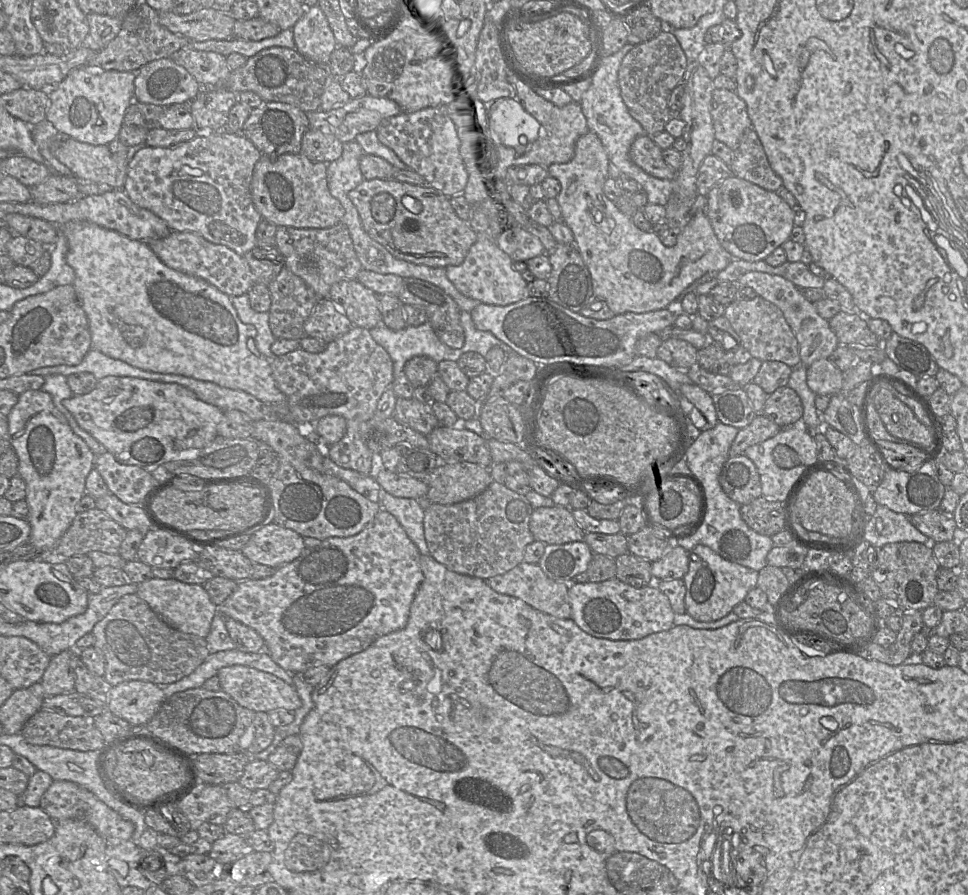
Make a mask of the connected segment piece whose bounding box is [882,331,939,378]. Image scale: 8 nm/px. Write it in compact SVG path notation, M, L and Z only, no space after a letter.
M894 331L883 341L882 347L886 357L918 378L935 377L939 370L939 366L925 346Z

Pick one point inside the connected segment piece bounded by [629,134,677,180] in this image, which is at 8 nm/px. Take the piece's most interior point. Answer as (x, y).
(644, 152)

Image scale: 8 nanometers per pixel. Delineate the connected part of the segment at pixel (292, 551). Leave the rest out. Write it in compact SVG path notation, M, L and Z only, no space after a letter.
M272 522L253 532L241 552L254 564L276 569L298 558L305 547L300 534Z

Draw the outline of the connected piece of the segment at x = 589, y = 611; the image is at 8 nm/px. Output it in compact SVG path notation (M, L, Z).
M616 577L603 582L568 584L571 619L587 634L609 640L636 640L674 626L674 611L656 583L630 586Z

